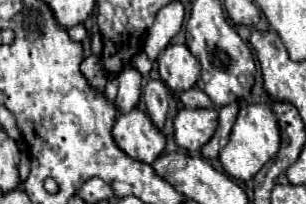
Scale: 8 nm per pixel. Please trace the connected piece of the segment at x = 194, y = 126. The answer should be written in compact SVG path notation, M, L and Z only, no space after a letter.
M181 109L175 117L175 141L189 153L199 151L217 129L217 109Z

